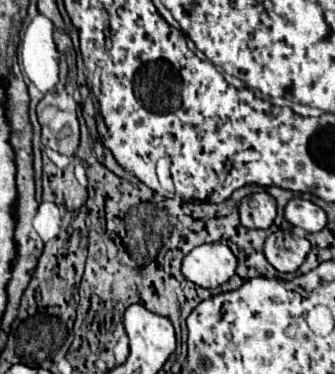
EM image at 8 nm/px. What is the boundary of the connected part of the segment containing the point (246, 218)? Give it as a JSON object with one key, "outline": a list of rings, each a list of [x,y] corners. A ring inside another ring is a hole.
{"outline":[[[267,191],[253,193],[245,199],[241,199],[241,205],[239,205],[241,223],[249,229],[267,229],[273,225],[275,207],[277,207],[277,203]]]}

